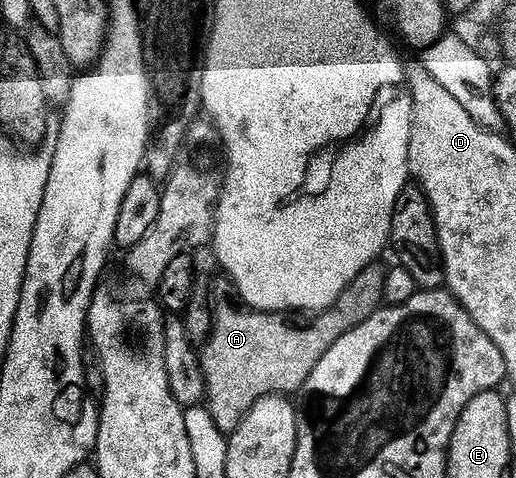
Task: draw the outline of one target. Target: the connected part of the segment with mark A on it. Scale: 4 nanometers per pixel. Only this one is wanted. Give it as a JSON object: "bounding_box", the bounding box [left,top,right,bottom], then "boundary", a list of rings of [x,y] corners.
{"bounding_box":[199,262,385,434],"boundary":[[[380,262],[366,265],[332,304],[315,314],[251,309],[240,299],[227,275],[220,274],[212,284],[211,333],[199,349],[204,400],[210,418],[214,418],[220,431],[225,434],[234,431],[254,402],[264,395],[299,393],[310,370],[318,366],[318,358],[322,358],[346,330],[354,330],[358,322],[370,318],[370,314],[384,304],[382,282],[385,271],[385,265]]]}

